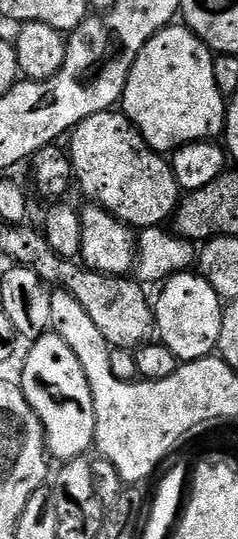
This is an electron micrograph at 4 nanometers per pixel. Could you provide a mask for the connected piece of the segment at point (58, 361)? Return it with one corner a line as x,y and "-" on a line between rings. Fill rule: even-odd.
51,331
31,342
29,349
32,350
24,357
24,370
18,384
44,429
48,456
56,463
83,458
84,452
93,448
96,436
94,403
78,359
70,347
66,347
66,343
62,343
62,339

